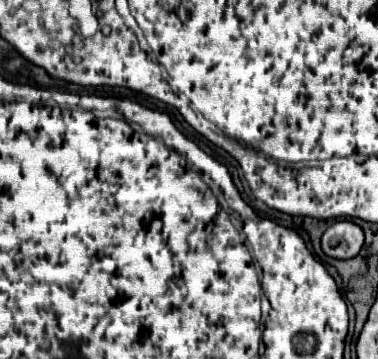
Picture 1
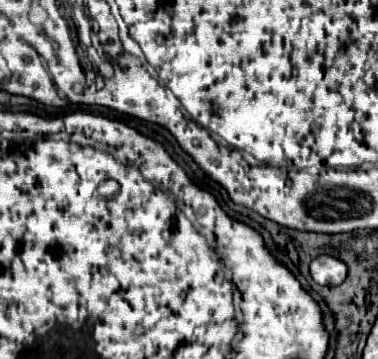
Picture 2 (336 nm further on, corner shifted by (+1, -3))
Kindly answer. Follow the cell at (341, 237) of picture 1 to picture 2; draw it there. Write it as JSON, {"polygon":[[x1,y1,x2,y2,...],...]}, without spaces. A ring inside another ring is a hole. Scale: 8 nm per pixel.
{"polygon":[[322,254,312,260,310,274,312,274,314,282,318,282,320,286,338,286,344,282,344,278,348,274,348,266,340,258]]}

